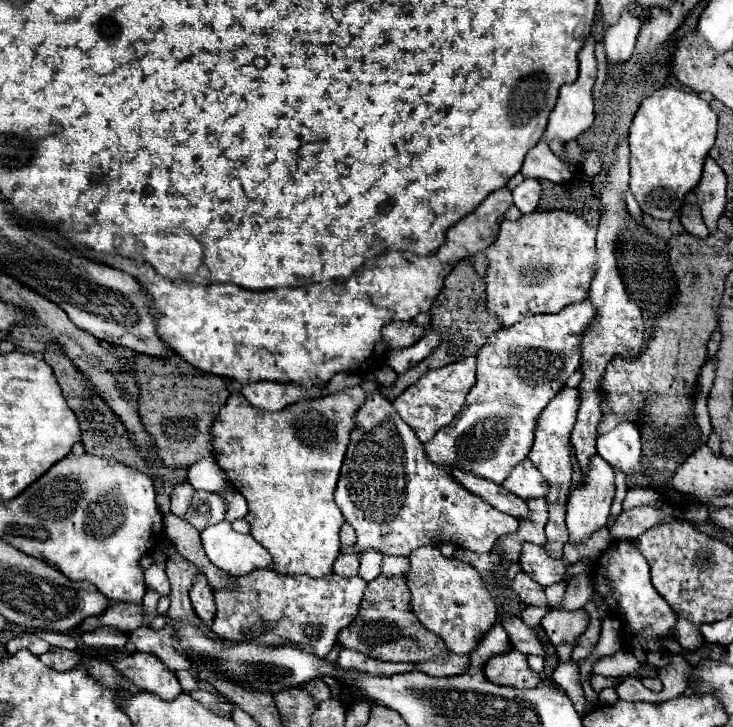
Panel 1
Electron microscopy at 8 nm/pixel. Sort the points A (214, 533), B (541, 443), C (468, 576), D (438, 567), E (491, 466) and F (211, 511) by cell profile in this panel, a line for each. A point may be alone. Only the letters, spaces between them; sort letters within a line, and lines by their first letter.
A
B
C D
E
F

